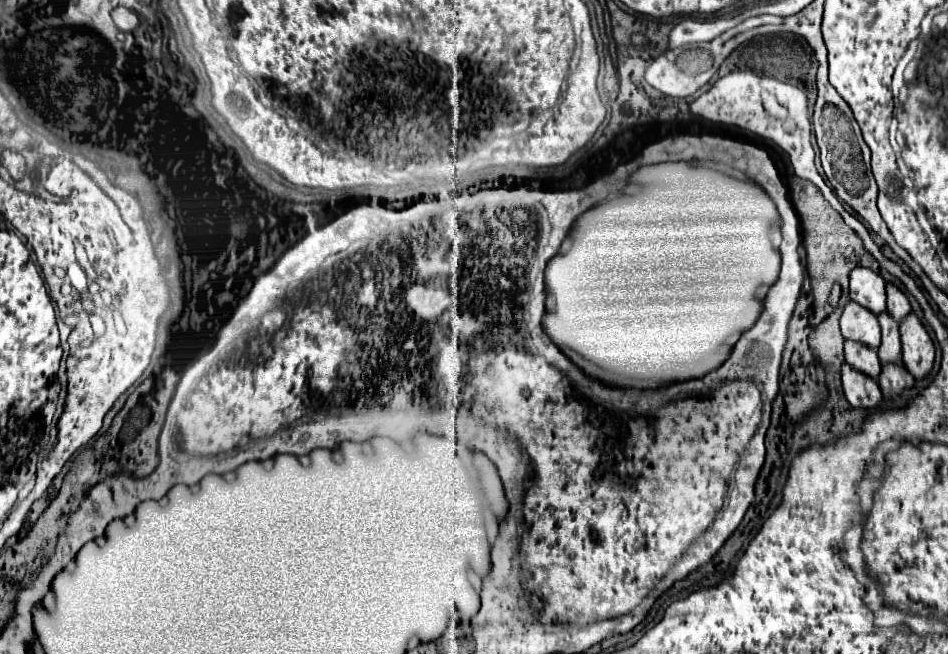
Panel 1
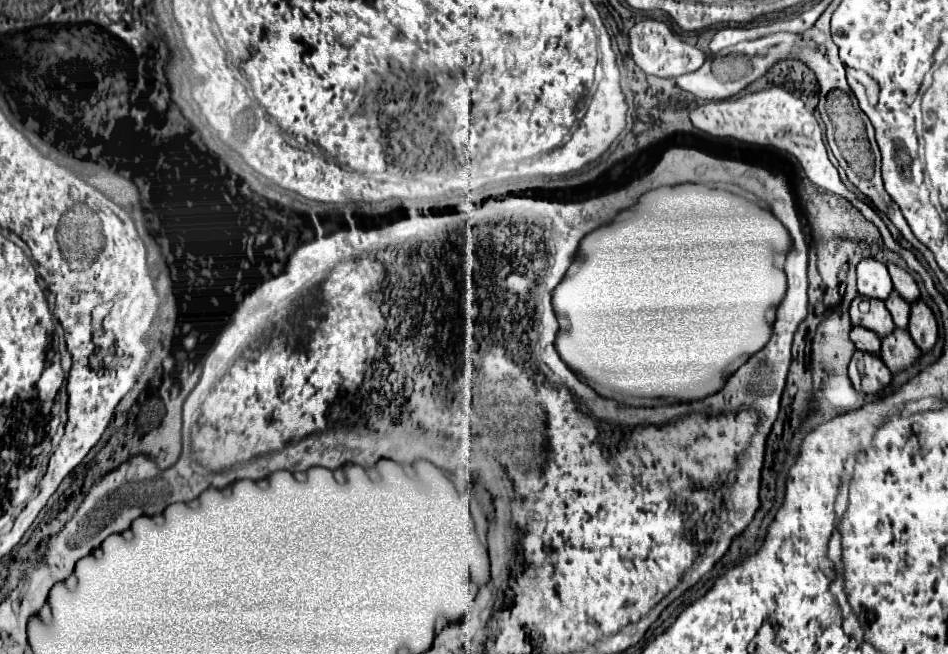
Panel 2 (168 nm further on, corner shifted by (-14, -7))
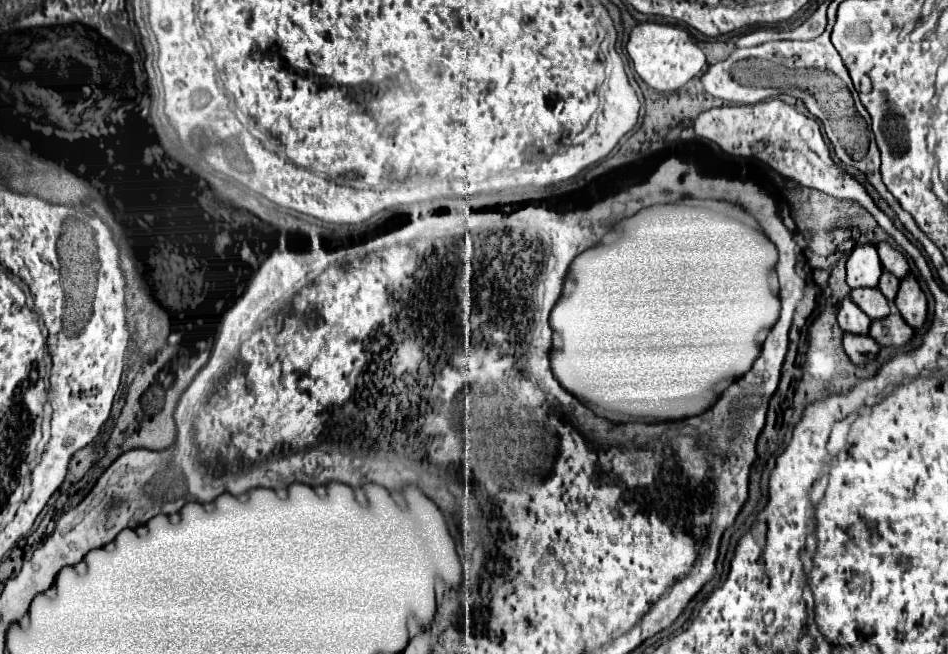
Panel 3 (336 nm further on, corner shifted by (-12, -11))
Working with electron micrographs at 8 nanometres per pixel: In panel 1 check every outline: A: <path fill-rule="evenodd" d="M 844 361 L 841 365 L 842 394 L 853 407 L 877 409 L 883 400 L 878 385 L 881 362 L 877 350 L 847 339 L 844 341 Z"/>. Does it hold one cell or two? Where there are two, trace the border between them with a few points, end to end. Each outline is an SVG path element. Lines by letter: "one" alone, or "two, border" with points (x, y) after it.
A: two, border (845, 362), (856, 370), (876, 378)

